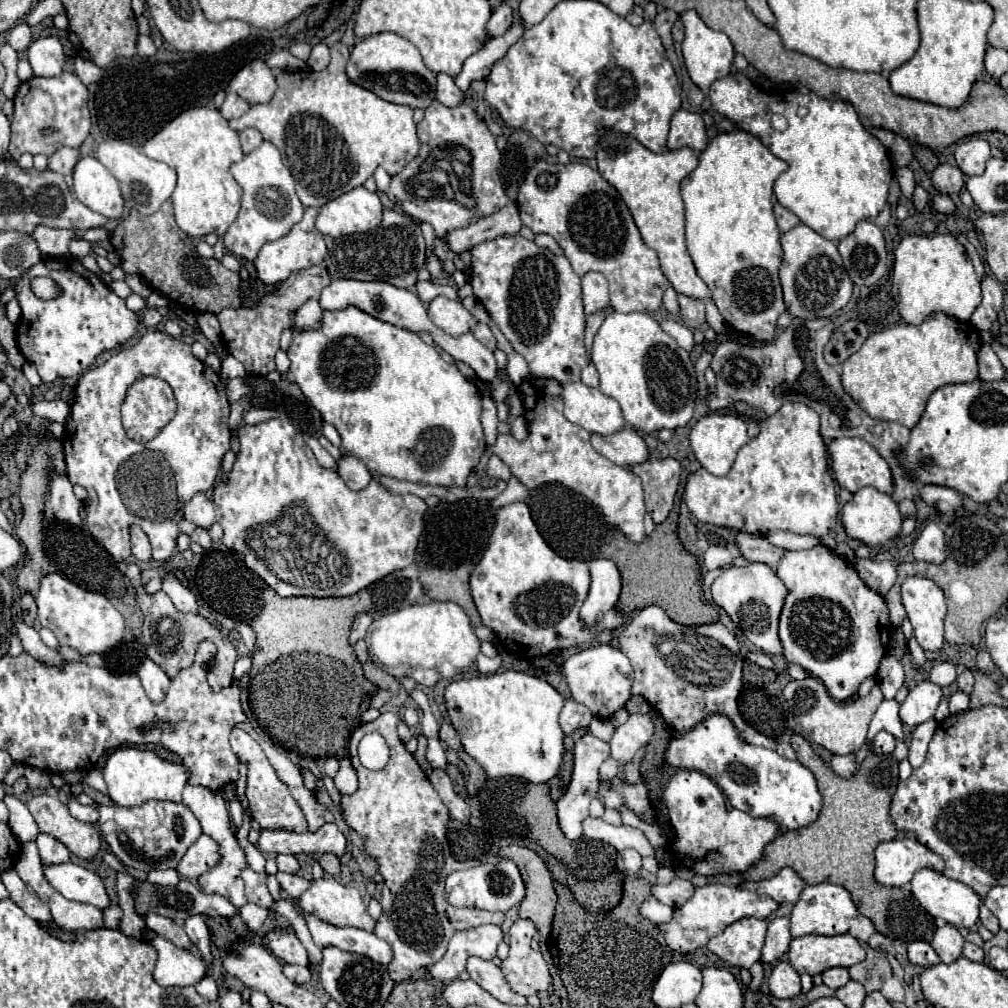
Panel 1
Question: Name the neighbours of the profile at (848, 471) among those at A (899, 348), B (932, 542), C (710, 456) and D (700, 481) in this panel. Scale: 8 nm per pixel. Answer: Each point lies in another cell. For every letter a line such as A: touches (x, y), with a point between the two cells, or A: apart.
A: apart
B: apart
C: apart
D: touches (830, 468)

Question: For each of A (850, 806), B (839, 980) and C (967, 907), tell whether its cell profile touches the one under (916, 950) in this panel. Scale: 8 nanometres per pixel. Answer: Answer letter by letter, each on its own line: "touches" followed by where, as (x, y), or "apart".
A: touches (918, 940)
B: apart
C: apart

